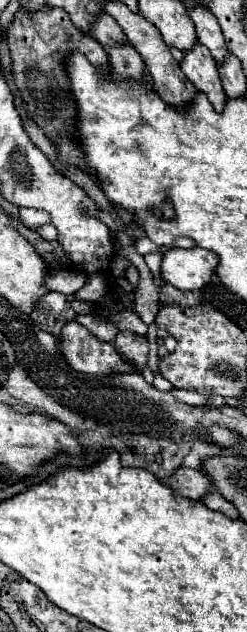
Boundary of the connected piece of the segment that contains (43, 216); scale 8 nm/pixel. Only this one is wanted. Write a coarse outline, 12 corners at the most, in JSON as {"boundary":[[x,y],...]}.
{"boundary":[[19,208],[19,220],[27,228],[49,222],[43,210]]}

